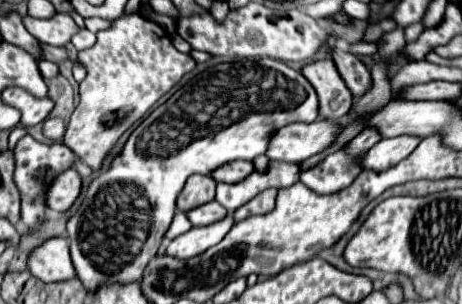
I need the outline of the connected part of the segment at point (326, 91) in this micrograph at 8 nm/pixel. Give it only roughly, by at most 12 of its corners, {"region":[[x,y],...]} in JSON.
{"region":[[330,58],[302,66],[320,118],[340,122],[352,94]]}

